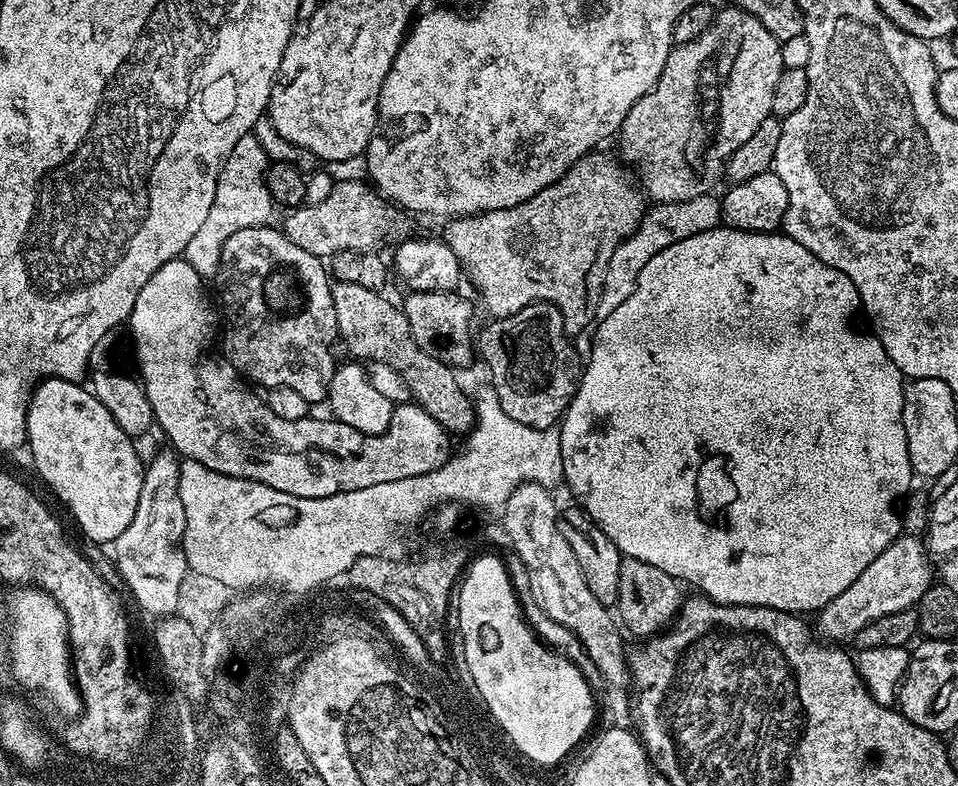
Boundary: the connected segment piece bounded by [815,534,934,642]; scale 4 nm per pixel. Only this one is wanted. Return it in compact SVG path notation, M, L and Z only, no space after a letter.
M901 534L896 537L895 542L886 546L834 602L820 609L815 617L815 627L820 627L819 635L828 642L851 641L870 622L878 618L884 618L895 612L901 612L907 608L915 608L916 603L926 594L926 590L934 583L932 577L932 564L930 553L925 547L925 541L916 534Z

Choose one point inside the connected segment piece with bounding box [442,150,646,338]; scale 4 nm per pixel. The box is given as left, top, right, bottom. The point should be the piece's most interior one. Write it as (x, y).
(554, 248)

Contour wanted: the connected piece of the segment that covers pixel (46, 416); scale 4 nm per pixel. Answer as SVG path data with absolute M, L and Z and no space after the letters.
M41 380L31 389L34 394L34 403L32 403L32 449L34 449L34 458L36 464L40 464L40 472L43 476L48 476L52 488L56 488L56 492L60 492L60 496L64 496L64 500L68 500L68 504L72 504L74 514L80 516L81 533L91 536L98 543L107 545L114 538L118 538L118 534L122 534L122 530L126 530L126 526L130 526L130 522L134 521L134 512L138 507L138 496L142 491L143 476L145 471L145 461L140 461L140 456L136 453L133 437L128 436L122 426L118 426L118 422L114 422L114 418L110 418L110 410L106 410L106 406L102 406L102 402L98 402L98 398L94 398L91 391L83 383L74 380Z

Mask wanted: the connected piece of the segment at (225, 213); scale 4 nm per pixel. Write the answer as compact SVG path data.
M255 133L243 135L230 152L226 165L218 176L218 185L214 194L213 205L202 222L201 229L186 244L183 259L190 262L194 270L206 280L215 277L221 262L222 246L238 230L265 227L271 220L274 205L269 188L265 184L270 157Z

